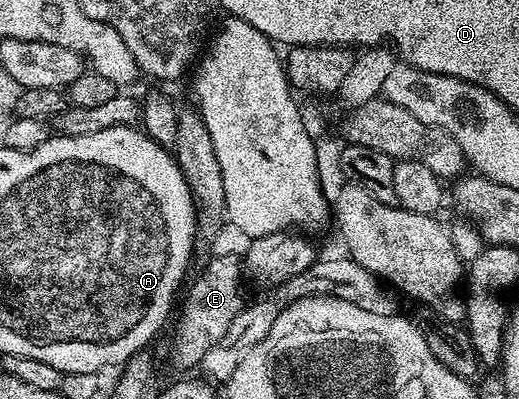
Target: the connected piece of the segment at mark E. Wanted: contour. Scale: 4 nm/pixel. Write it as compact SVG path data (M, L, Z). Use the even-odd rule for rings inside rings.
M218 255L198 275L198 280L190 287L186 300L182 303L182 312L178 315L178 332L174 335L174 367L178 373L186 373L189 367L197 368L204 353L228 333L228 325L236 313L244 306L242 299L242 279L244 267L234 255Z

